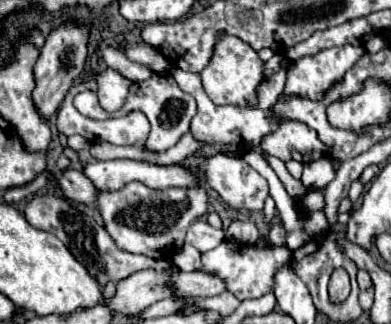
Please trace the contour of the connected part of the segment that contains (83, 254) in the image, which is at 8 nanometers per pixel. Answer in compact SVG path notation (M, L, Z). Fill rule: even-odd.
M55 189L51 193L41 193L41 195L35 195L27 207L25 207L25 217L27 221L35 227L35 229L43 229L43 231L49 231L49 233L55 233L57 239L61 239L65 243L65 247L89 269L89 273L101 283L105 285L107 281L121 281L125 277L129 277L131 273L139 271L139 269L157 269L157 271L163 271L163 269L171 269L169 261L165 259L151 259L151 257L145 257L145 255L133 255L133 253L127 253L127 251L121 251L115 241L109 237L109 233L105 231L103 225L95 223L93 217L81 213L79 209L75 209L69 201L69 197L65 197L65 193L61 193L61 189Z

